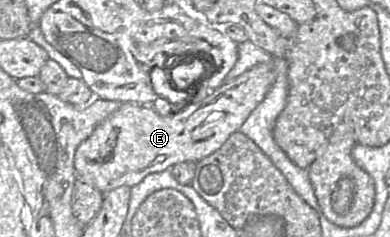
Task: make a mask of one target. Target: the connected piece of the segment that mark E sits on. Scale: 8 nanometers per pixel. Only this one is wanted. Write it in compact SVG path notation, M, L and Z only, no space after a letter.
M272 59L270 62L253 66L231 81L225 81L202 101L189 104L171 116L159 115L152 106L123 103L77 147L74 156L77 176L89 177L92 184L105 194L123 185L133 187L147 175L162 172L177 163L197 162L219 149L226 139L237 131L274 82L275 66Z

